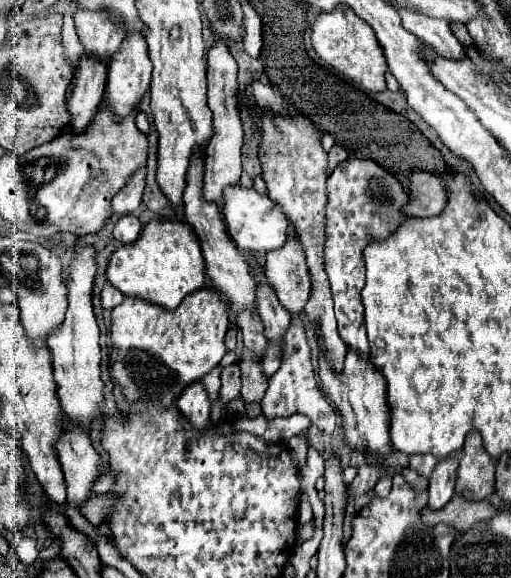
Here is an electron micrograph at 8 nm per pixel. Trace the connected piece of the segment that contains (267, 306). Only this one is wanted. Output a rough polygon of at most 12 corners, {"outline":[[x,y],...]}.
{"outline":[[257,285],[257,313],[265,323],[265,337],[283,347],[289,311],[275,289]]}

